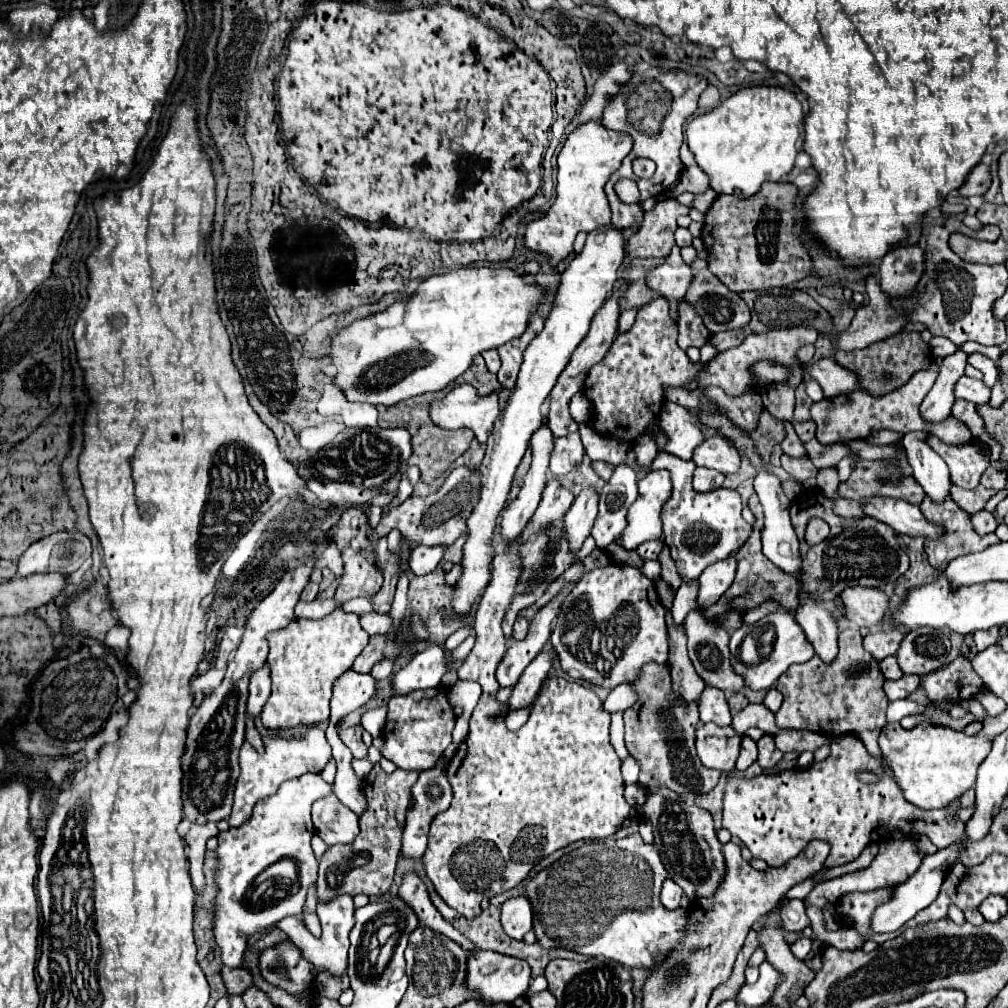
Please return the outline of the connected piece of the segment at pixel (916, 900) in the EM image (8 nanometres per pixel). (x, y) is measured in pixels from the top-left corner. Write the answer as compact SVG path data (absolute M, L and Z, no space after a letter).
M948 847L948 851L938 851L934 855L928 855L928 859L924 859L924 863L920 865L920 871L916 871L916 875L912 875L912 879L908 883L902 883L896 887L892 899L884 901L882 905L876 907L872 919L870 919L870 929L874 933L890 933L890 931L898 931L906 921L912 919L912 915L916 915L918 911L926 909L940 893L940 885L944 881L944 871L956 863L956 847Z

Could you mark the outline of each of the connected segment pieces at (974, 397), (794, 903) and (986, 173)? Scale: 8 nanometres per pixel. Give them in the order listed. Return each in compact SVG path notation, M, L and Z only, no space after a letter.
M962 377L956 383L956 397L958 399L966 399L972 401L974 405L984 405L990 401L990 387L984 381L978 379L970 379L970 377Z
M790 899L780 909L780 923L784 931L804 931L810 925L810 919L804 911L804 903L800 899Z
M980 163L966 179L966 183L960 187L962 197L972 197L972 195L984 195L992 185L992 175L990 175L990 165Z

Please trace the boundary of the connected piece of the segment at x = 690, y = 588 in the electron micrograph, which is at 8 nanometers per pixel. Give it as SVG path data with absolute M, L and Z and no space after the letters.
M698 581L682 583L682 587L678 589L678 593L674 597L672 609L670 609L674 623L682 623L686 613L696 607L696 597L698 597Z

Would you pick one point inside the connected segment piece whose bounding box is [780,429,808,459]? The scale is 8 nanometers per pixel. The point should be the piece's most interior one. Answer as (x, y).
(792, 446)

